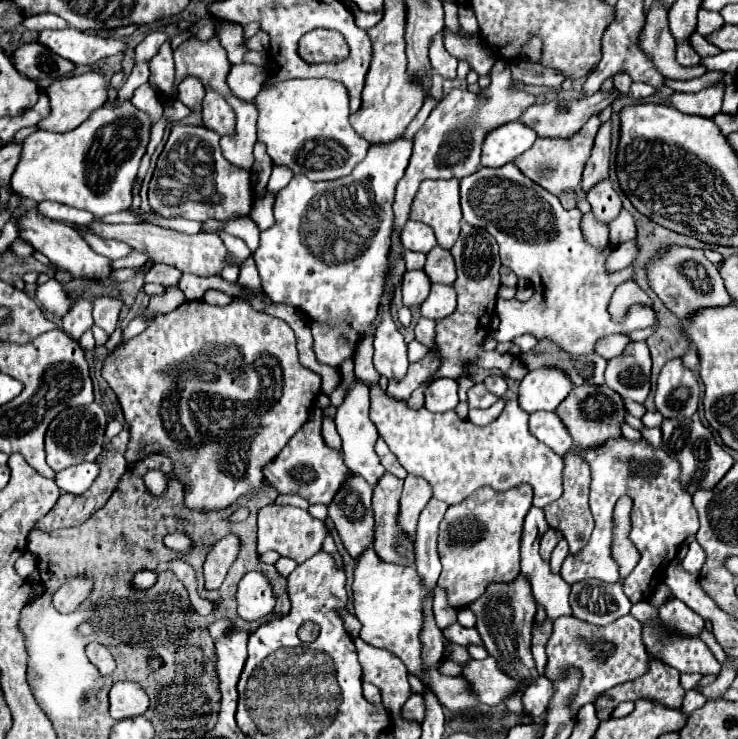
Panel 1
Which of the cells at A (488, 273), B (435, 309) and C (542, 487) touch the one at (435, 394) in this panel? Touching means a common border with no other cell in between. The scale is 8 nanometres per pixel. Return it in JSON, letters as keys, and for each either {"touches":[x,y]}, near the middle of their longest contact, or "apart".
{"A":{"touches":[432,383]},"B":"apart","C":{"touches":[438,412]}}

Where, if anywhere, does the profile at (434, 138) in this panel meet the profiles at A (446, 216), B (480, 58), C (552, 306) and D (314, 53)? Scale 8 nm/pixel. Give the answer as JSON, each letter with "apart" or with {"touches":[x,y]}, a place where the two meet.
{"A":{"touches":[419,186]},"B":{"touches":[491,66]},"C":{"touches":[469,175]},"D":"apart"}

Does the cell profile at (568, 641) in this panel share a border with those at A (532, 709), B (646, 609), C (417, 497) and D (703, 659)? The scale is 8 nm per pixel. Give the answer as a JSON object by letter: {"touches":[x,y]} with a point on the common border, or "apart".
{"A":{"touches":[547,678]},"B":{"touches":[635,617]},"C":"apart","D":{"touches":[643,644]}}

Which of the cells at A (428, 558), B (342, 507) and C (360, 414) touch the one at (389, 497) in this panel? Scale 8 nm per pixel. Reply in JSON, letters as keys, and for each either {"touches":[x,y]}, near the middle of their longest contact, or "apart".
{"A":{"touches":[415,551]},"B":{"touches":[373,516]},"C":{"touches":[379,478]}}

